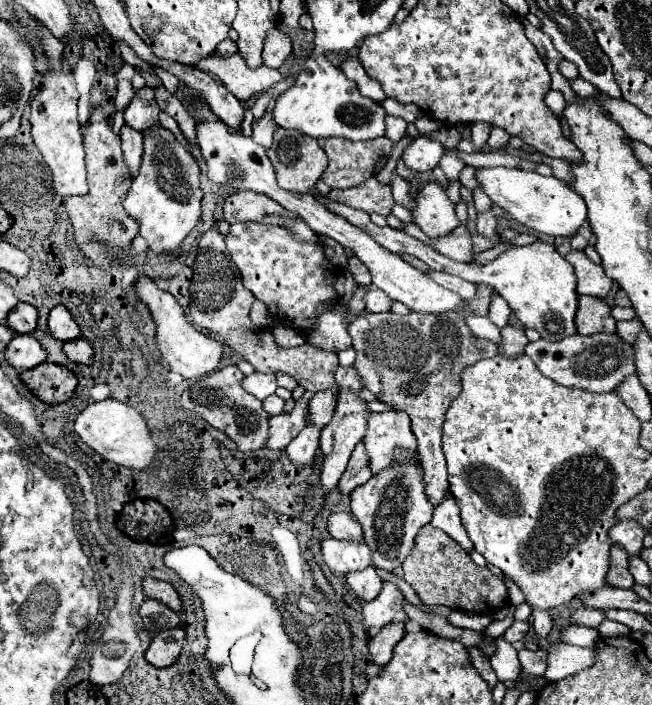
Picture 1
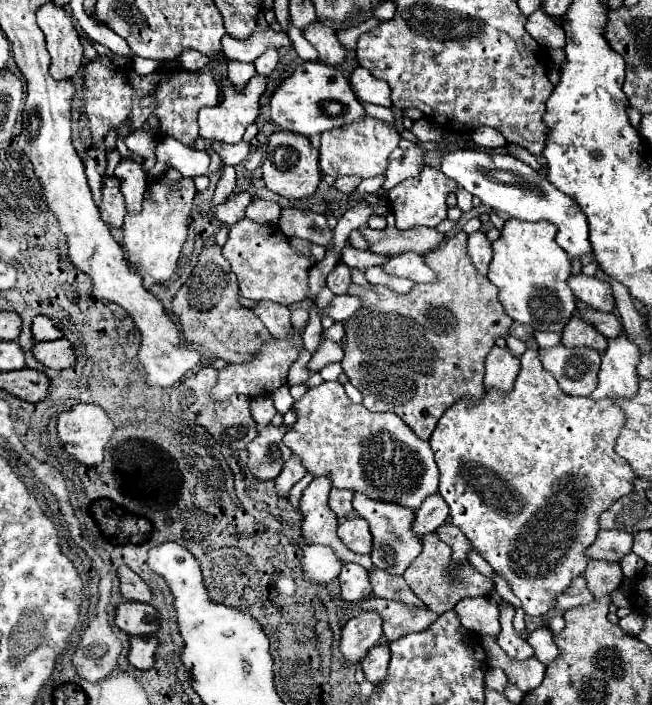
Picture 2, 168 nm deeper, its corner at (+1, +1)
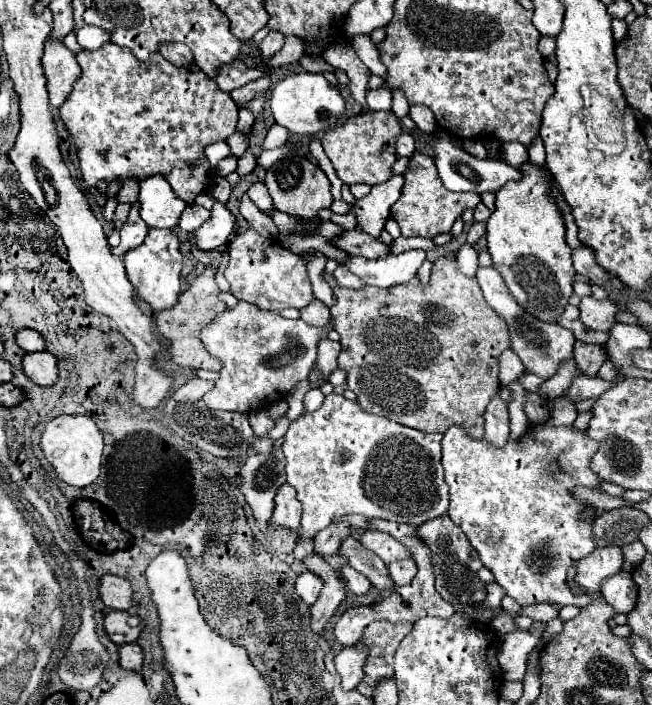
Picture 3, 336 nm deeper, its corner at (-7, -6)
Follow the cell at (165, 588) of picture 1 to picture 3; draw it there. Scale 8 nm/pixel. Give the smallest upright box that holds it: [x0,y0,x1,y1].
[99,575,131,611]

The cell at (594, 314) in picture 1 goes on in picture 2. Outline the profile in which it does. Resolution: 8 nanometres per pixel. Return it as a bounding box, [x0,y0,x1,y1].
[561,318,607,350]

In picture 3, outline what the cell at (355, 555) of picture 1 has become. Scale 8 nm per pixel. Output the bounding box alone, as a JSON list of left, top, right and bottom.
[295,571,321,605]

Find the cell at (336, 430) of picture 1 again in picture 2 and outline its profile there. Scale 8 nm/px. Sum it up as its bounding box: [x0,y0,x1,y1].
[299,478,373,570]

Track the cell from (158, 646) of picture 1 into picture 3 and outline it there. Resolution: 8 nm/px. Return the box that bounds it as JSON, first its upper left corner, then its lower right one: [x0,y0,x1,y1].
[119,643,143,671]

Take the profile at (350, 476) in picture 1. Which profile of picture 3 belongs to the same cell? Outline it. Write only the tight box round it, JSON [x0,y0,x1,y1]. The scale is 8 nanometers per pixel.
[313,523,349,557]

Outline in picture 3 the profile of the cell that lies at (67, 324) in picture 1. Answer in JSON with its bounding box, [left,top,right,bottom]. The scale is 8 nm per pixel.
[15,329,45,353]

